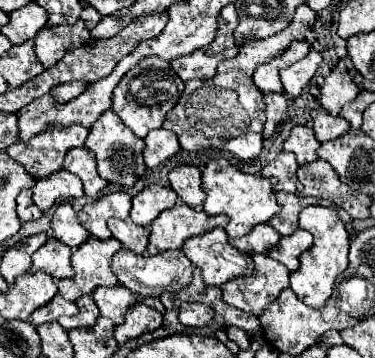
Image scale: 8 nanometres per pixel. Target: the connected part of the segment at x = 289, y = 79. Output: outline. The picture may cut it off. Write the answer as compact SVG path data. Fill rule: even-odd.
M309 52L303 60L295 62L293 66L283 68L281 72L281 84L285 94L289 96L299 96L301 90L307 86L307 82L313 78L313 74L317 72L319 64L321 64L321 54L319 52Z

